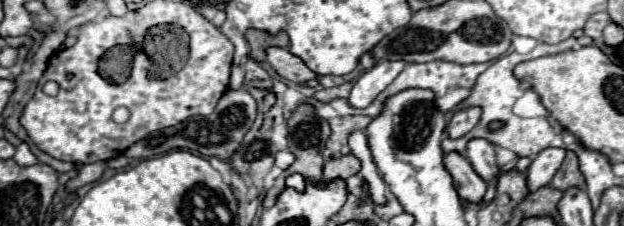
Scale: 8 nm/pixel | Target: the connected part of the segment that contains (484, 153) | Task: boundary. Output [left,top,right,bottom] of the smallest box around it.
[466,138,498,182]

